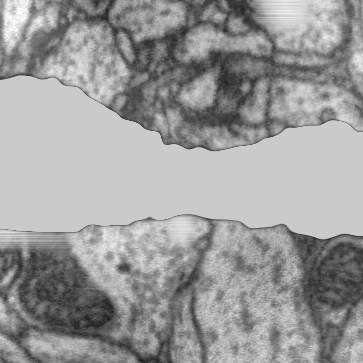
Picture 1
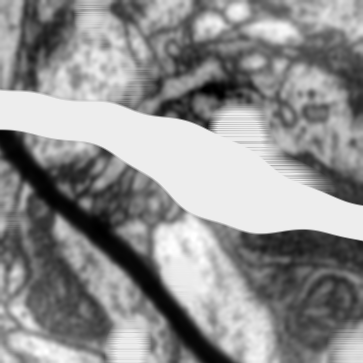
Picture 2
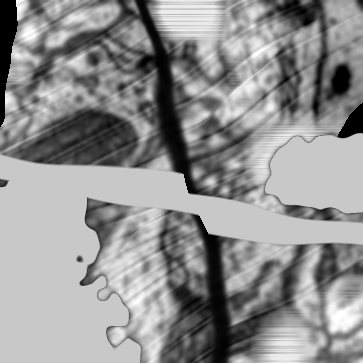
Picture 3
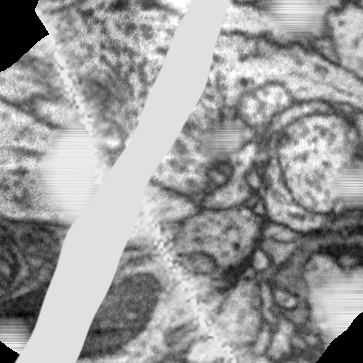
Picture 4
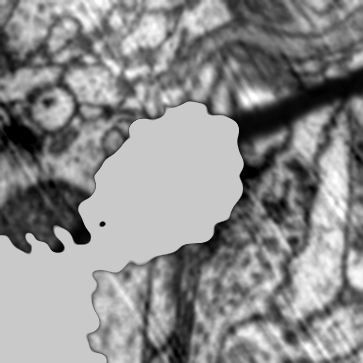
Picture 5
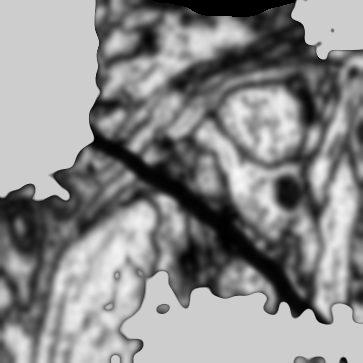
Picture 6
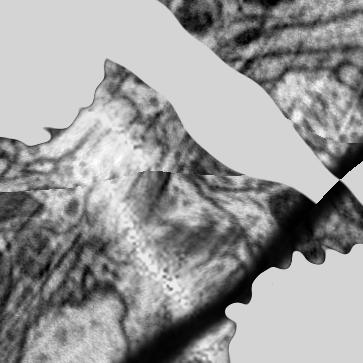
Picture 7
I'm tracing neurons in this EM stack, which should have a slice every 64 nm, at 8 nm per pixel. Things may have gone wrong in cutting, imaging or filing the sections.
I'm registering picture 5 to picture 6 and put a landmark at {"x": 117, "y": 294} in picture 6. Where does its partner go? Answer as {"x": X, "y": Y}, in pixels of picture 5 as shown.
{"x": 112, "y": 309}

